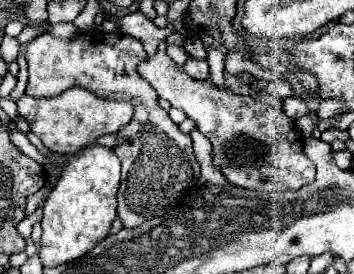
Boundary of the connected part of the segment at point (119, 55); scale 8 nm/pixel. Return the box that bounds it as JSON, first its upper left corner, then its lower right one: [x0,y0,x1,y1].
[26,30,200,228]

